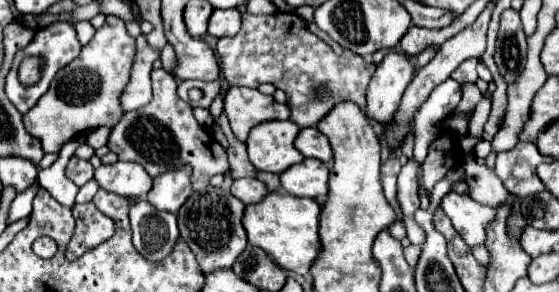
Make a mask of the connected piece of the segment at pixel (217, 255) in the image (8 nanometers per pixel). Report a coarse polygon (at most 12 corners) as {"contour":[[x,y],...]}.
{"contour":[[206,186],[178,210],[180,238],[204,274],[248,242],[244,204]]}

